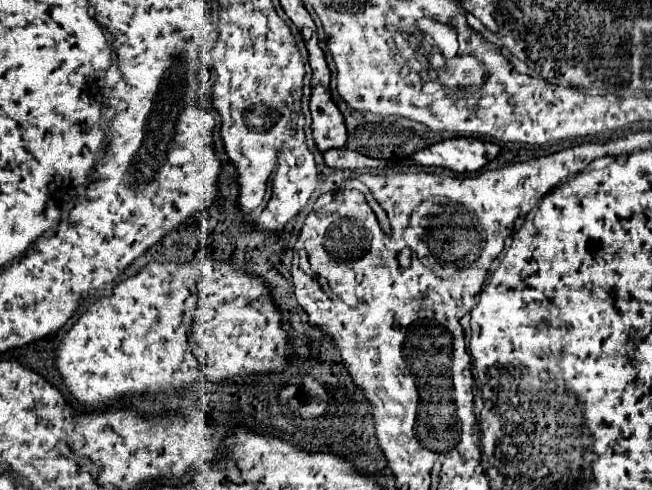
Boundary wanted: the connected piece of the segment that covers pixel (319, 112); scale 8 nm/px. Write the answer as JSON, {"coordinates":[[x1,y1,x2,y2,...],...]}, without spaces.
{"coordinates":[[312,80,312,134,320,152,342,148,346,144,346,126,340,110,330,98,328,80]]}

